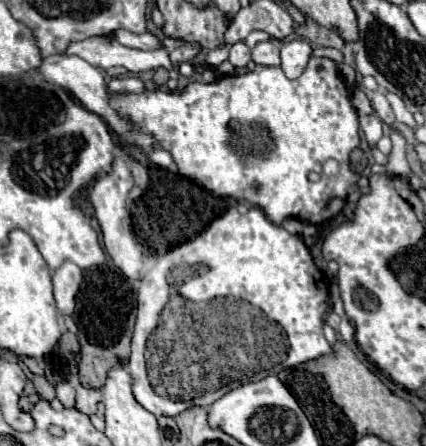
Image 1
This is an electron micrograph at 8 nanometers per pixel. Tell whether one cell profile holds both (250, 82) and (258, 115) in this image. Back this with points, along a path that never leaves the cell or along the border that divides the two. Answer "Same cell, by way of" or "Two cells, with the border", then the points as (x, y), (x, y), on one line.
Same cell, by way of (255, 104)

